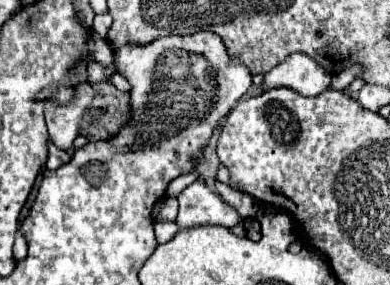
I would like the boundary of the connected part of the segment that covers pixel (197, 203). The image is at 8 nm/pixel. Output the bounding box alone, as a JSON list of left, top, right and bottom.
[178,177,242,227]

